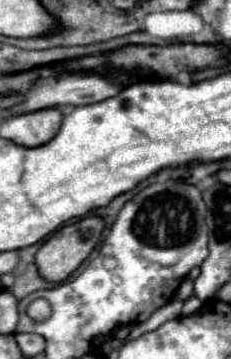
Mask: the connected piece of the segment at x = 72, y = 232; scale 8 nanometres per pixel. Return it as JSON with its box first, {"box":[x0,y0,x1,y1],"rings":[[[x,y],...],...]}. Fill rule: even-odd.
{"box":[36,215,104,283],"rings":[[[88,215],[82,221],[76,221],[58,229],[36,253],[36,265],[40,269],[40,275],[52,283],[64,281],[92,253],[92,249],[100,241],[102,231],[104,231],[104,219],[98,215]]]}

